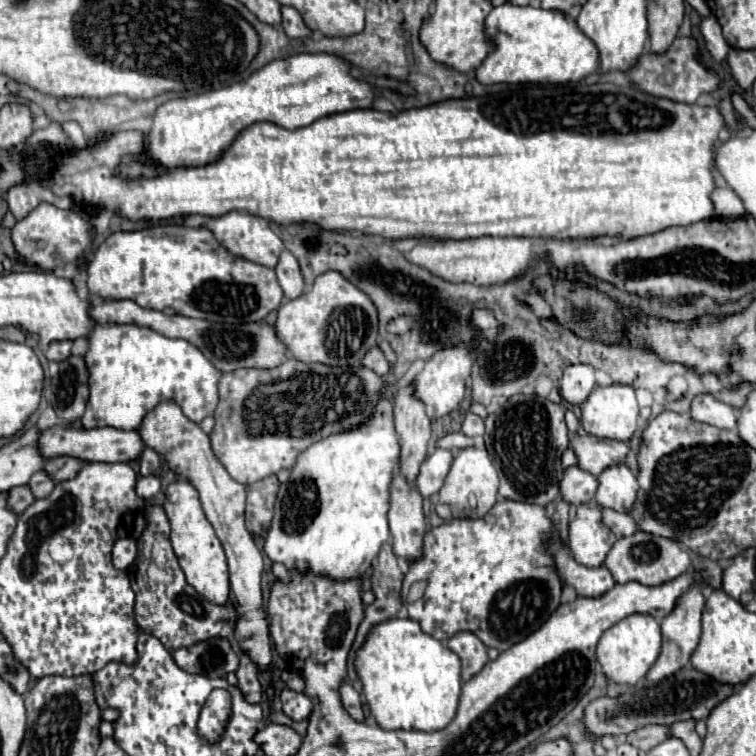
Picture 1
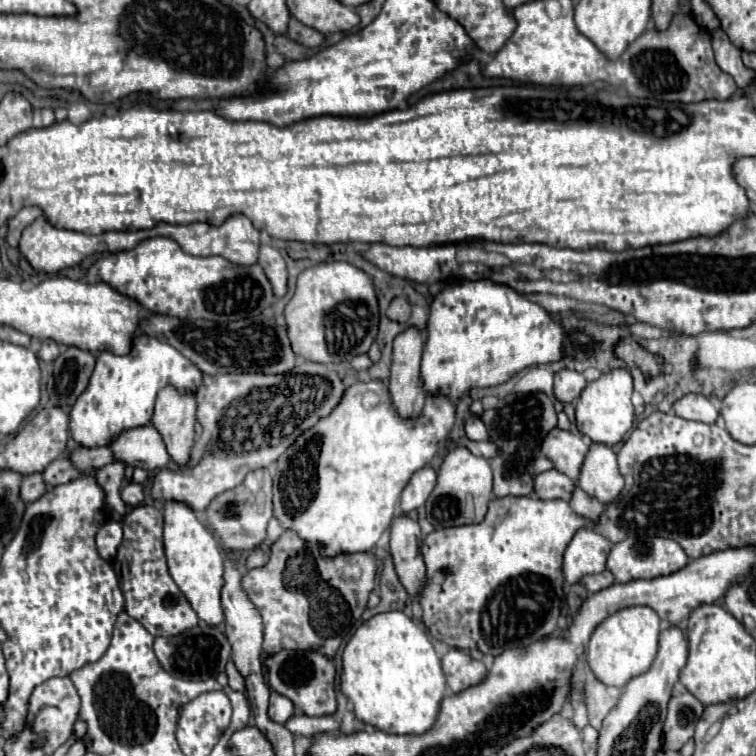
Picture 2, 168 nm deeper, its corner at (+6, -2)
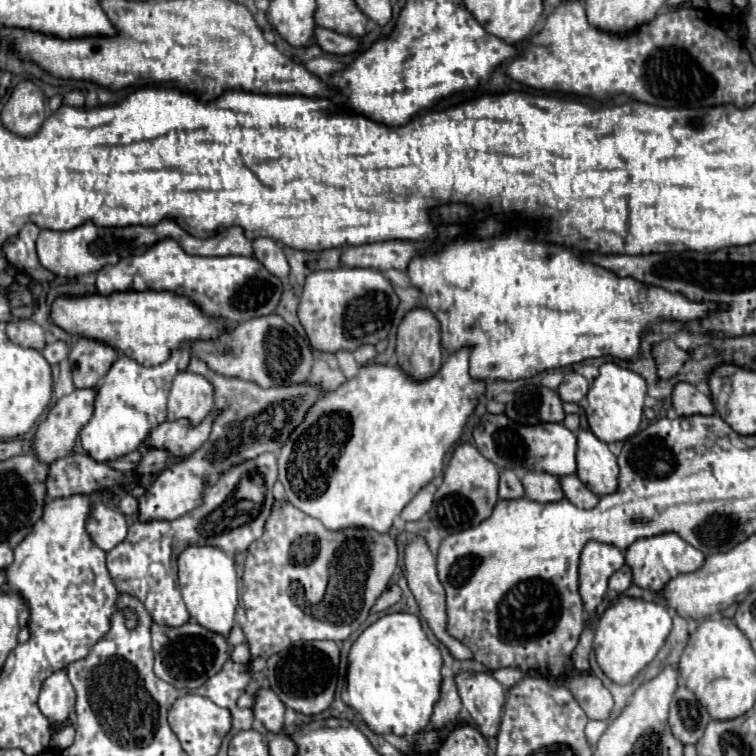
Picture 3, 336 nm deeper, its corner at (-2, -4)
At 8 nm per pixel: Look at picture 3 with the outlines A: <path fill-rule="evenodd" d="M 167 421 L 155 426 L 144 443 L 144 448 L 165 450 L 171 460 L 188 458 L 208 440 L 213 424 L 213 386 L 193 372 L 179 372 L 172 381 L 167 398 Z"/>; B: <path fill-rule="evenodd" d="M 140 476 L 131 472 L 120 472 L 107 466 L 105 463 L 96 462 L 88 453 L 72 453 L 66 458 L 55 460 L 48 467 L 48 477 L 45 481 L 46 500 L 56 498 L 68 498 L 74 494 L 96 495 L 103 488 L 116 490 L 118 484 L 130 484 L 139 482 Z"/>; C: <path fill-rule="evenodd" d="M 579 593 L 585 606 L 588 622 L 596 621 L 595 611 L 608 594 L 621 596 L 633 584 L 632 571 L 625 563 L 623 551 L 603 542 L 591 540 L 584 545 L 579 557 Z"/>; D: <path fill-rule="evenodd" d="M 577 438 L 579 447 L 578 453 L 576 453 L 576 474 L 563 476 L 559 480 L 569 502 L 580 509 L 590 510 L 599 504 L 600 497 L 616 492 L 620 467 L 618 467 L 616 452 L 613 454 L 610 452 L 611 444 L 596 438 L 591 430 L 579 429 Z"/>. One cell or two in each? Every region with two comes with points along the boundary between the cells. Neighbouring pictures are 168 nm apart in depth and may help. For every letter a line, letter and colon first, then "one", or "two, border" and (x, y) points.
A: two, border (211, 412), (195, 426), (183, 418), (167, 421)
B: one
C: two, border (625, 563), (607, 580), (608, 593)
D: two, border (576, 474), (587, 487), (599, 497)

